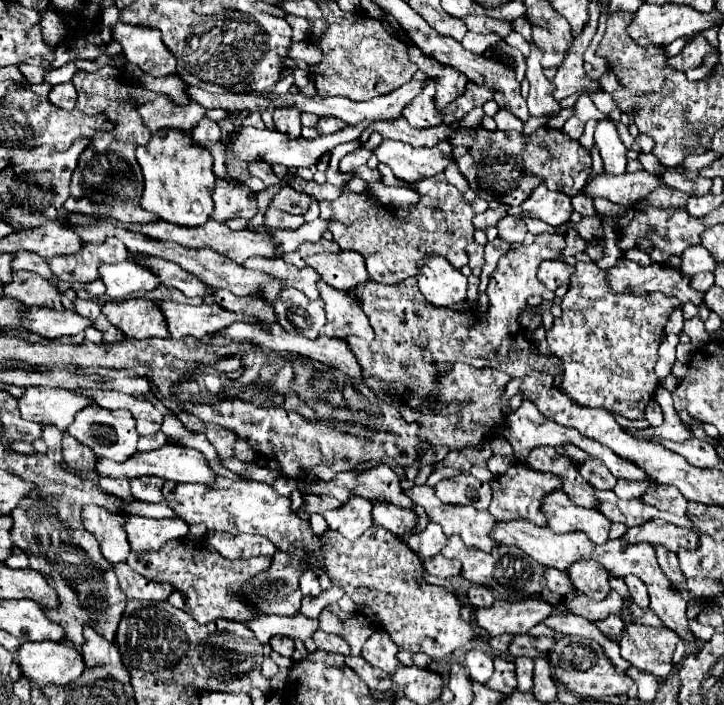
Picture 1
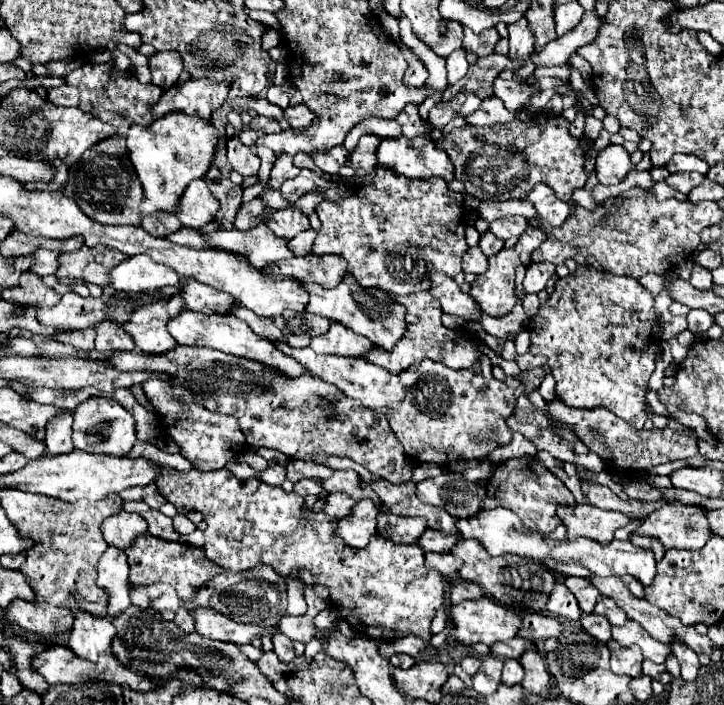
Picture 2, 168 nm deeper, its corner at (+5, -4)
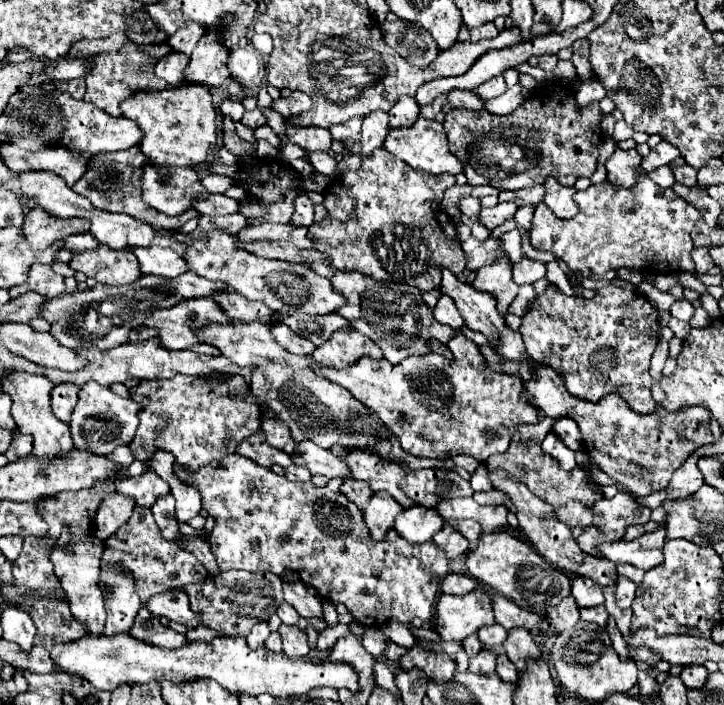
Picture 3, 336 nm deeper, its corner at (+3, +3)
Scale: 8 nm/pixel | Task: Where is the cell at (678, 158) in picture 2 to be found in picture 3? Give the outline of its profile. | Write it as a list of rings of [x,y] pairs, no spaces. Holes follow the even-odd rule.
[[[662,140],[662,142],[656,144],[656,146],[650,150],[650,154],[644,158],[642,170],[644,170],[644,172],[652,172],[652,170],[656,170],[656,168],[660,168],[660,166],[666,166],[666,164],[674,162],[674,160],[679,157],[681,157],[680,151],[672,146],[672,144],[668,144],[668,142]]]

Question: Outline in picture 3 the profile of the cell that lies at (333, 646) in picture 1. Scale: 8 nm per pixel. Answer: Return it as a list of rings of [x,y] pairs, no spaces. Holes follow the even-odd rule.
[[[282,602],[280,606],[278,606],[278,612],[276,612],[278,616],[280,616],[280,620],[284,622],[284,624],[290,624],[290,626],[294,626],[296,622],[298,622],[298,612],[290,606],[290,604],[286,604],[286,602]]]

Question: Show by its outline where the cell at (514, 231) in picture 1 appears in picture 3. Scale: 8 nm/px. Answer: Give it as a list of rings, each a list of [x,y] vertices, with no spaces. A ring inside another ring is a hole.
[[[500,202],[492,208],[482,208],[478,218],[480,218],[480,224],[484,224],[488,230],[494,230],[496,226],[500,226],[506,218],[514,216],[518,210],[516,204],[510,204],[510,202]]]

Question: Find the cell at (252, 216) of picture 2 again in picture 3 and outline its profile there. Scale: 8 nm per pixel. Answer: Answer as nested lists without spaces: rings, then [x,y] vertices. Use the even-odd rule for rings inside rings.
[[[212,194],[204,200],[196,200],[194,208],[200,212],[200,214],[210,214],[210,216],[228,216],[228,214],[234,214],[238,212],[238,200],[232,200],[224,194]]]

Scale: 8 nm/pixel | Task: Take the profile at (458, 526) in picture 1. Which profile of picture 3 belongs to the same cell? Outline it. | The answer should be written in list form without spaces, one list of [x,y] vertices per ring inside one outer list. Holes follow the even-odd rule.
[[[352,448],[348,452],[344,462],[346,462],[352,478],[366,480],[372,490],[386,490],[400,502],[402,490],[398,488],[398,484],[400,484],[400,480],[404,480],[406,474],[398,464],[386,462],[386,460],[378,458],[376,454],[368,454],[368,452],[362,452],[356,448]]]

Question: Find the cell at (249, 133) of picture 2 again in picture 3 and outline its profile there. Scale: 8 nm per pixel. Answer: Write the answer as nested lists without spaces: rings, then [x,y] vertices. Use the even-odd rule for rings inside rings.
[[[260,126],[260,128],[256,128],[254,130],[254,136],[260,140],[260,138],[264,138],[270,146],[274,146],[274,148],[278,148],[280,146],[280,138],[276,136],[276,132],[270,128],[270,126]]]

